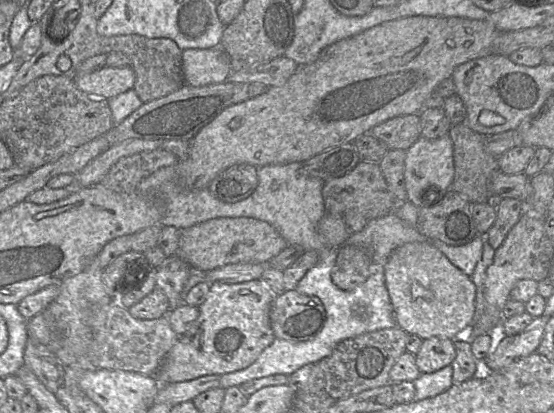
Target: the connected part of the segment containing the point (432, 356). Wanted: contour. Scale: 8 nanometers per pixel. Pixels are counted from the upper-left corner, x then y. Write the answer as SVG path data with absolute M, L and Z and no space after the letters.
M432 337L423 340L416 354L416 365L421 373L434 373L452 364L456 357L454 342L451 339Z

